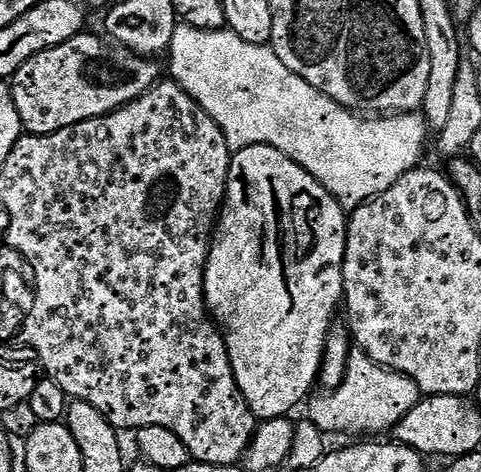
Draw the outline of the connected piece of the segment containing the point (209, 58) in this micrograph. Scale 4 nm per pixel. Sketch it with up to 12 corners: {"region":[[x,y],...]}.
{"region":[[180,23],[169,76],[230,150],[347,211],[419,168],[421,112],[359,116],[271,46]]}

